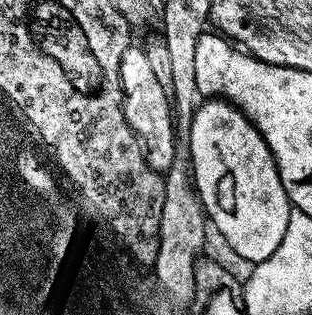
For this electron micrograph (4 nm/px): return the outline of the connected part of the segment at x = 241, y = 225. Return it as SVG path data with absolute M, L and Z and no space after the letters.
M201 101L188 133L188 157L192 181L214 230L216 226L225 244L248 264L266 260L282 244L294 207L282 188L276 161L258 128L231 102Z

